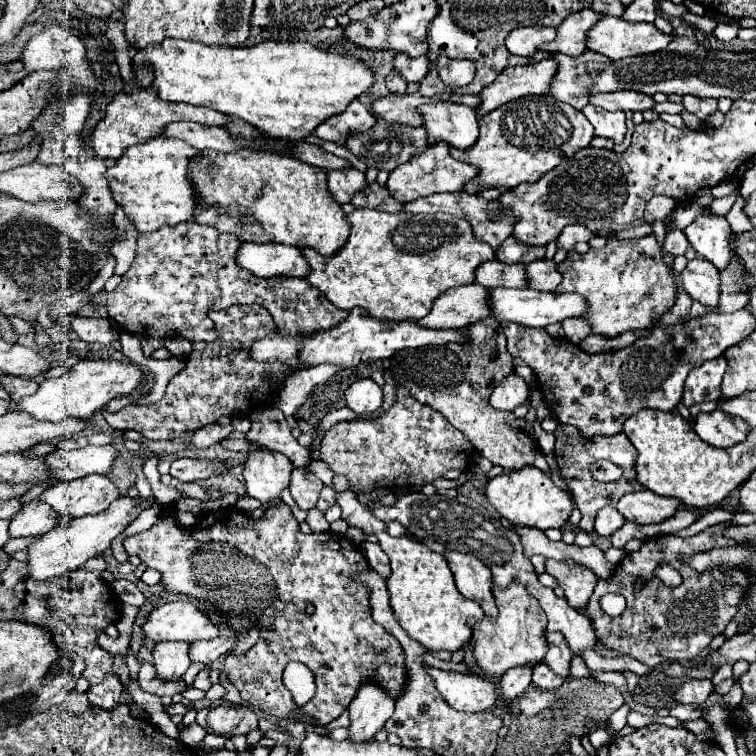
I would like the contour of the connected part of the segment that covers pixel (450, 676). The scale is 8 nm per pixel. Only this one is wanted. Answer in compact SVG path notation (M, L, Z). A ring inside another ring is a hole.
M427 667L427 673L435 679L435 687L445 697L445 701L457 711L487 711L497 701L497 689L489 679L443 671L435 667Z

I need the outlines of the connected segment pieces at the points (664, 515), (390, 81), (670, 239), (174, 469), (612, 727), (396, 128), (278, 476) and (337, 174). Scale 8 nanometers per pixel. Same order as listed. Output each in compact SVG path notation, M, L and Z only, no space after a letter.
M647 489L639 493L627 493L617 503L617 509L625 515L625 519L637 525L663 523L673 517L679 507L683 507L679 499L663 499L661 495L655 495Z
M391 71L385 81L387 81L387 89L389 89L391 93L405 93L405 91L407 91L407 81L401 79L401 77L397 75L397 71Z
M675 229L675 231L667 231L665 235L665 241L663 241L663 251L677 257L677 255L683 255L689 247L689 241L685 239L685 233Z
M175 459L171 461L169 475L179 479L179 481L201 481L213 475L215 467L225 469L221 463L211 463L211 461L199 461L199 459Z
M625 703L616 710L609 718L609 733L619 733L627 725L627 715L630 712L629 706Z
M377 119L375 127L369 129L363 135L353 135L347 139L347 145L355 157L359 157L367 167L375 165L379 171L393 171L399 163L411 161L417 153L427 151L431 143L427 141L427 131L425 127L407 127L407 125L397 125L397 123L383 123L383 119Z
M261 445L251 449L243 465L247 495L259 499L263 505L277 501L281 491L289 487L291 471L293 465L283 453L265 449Z
M343 169L343 171L327 171L329 177L329 191L339 203L349 203L351 195L363 191L367 185L365 173L357 169Z

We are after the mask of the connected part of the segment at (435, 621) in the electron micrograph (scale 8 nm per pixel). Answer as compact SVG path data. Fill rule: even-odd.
M351 491L341 493L337 501L343 509L341 519L349 527L367 529L369 533L375 533L379 537L379 545L387 553L393 569L387 581L387 589L391 595L391 607L401 627L415 641L419 641L427 651L441 651L441 649L457 651L467 641L471 641L471 635L473 635L471 617L483 617L483 609L457 591L453 573L445 557L407 537L391 537L387 533L385 523L379 521L373 513L369 513L369 507L359 503Z

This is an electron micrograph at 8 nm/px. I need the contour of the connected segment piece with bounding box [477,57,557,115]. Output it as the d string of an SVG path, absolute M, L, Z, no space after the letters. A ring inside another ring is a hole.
M547 57L535 65L507 67L501 75L481 91L481 105L477 115L487 115L489 111L501 107L507 101L527 97L527 95L547 95L551 79L555 77L555 59Z

